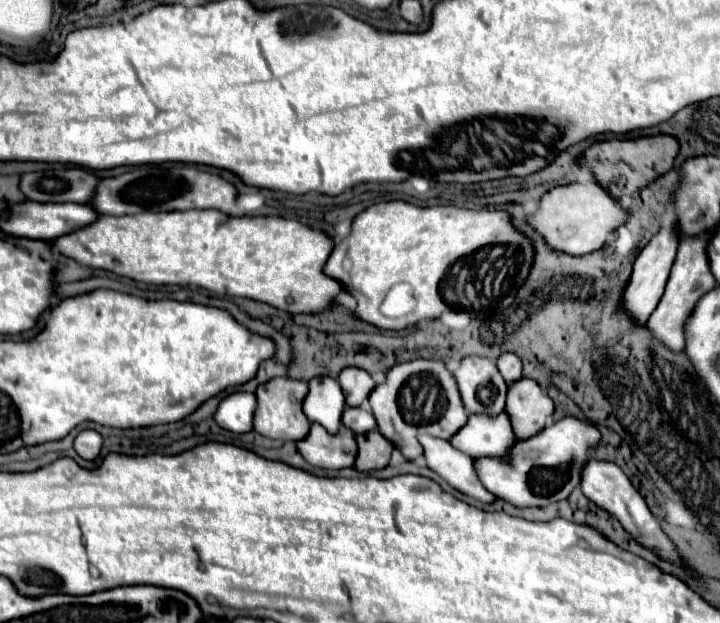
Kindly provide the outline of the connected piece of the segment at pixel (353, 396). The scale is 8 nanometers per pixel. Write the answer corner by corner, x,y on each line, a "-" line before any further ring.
348,367
340,373
340,385
346,397
346,403
350,407
358,407
366,401
370,391
376,387
374,379
370,377
368,371
358,369
358,367

